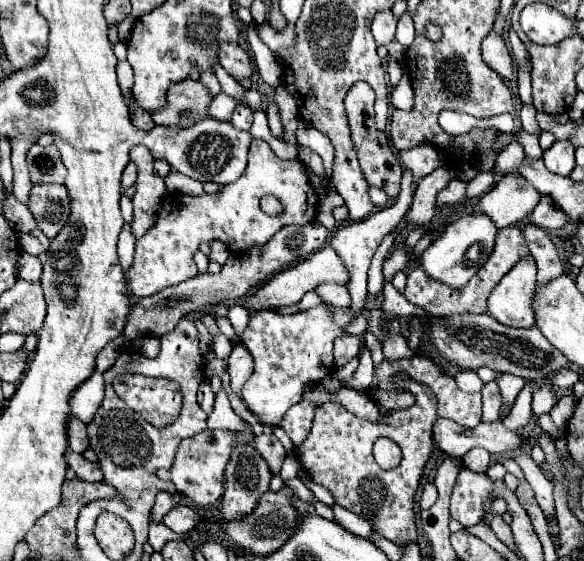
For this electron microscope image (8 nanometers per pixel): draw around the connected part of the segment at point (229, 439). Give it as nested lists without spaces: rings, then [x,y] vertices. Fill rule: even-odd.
[[[203,430],[201,434],[181,442],[175,464],[171,468],[171,482],[177,486],[177,492],[189,496],[197,506],[215,504],[221,498],[223,488],[223,470],[229,462],[229,454],[235,446],[237,434],[231,430]]]

